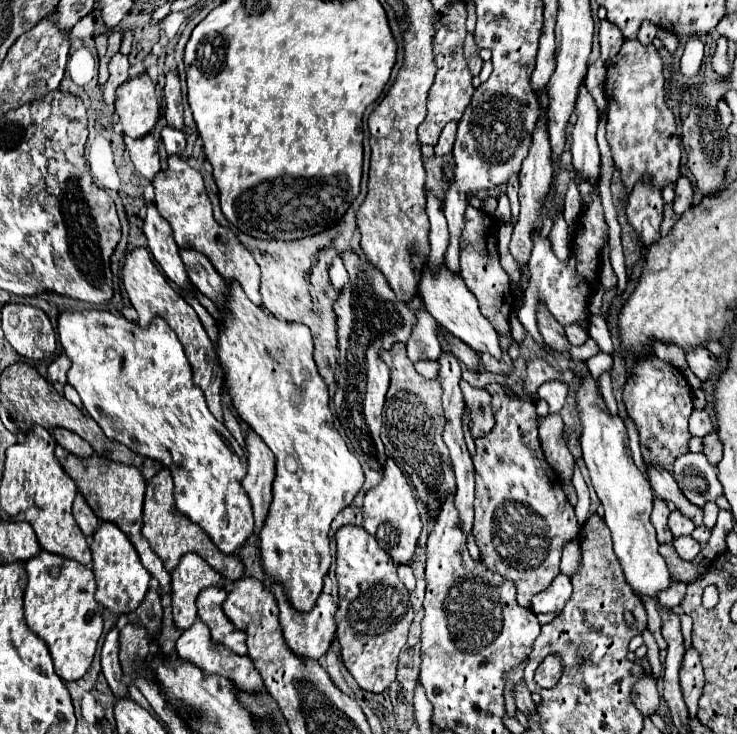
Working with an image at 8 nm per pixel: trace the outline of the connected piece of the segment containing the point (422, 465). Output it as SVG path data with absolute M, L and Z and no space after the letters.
M397 342L389 350L379 352L381 360L391 370L391 386L383 410L383 432L381 440L387 454L399 464L401 470L411 478L419 500L429 510L441 510L447 496L455 494L455 474L451 472L449 448L443 442L443 428L447 424L441 408L441 388L437 380L423 378L413 362L407 358L405 344Z

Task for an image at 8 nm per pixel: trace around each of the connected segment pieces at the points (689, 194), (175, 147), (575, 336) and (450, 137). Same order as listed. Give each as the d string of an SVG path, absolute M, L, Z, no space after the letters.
M681 176L675 184L675 202L673 202L675 214L681 216L685 210L691 208L691 202L693 202L693 186L685 176Z
M165 126L161 130L161 140L163 140L169 156L171 154L179 154L179 152L185 150L185 134L181 130L175 130L171 126Z
M577 322L565 326L565 334L567 334L567 338L569 338L569 342L571 342L573 346L581 346L581 344L585 344L585 342L589 340L587 328L585 328L583 324L577 324Z
M451 120L451 122L443 128L441 138L439 138L439 142L435 144L435 154L437 154L437 156L445 156L445 154L451 152L453 140L455 140L455 132L457 132L457 122Z

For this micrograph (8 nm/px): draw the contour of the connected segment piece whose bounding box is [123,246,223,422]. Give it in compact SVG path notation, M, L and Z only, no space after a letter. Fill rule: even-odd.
M135 248L133 252L127 254L125 264L123 264L123 286L127 288L129 300L133 304L133 308L139 314L139 324L145 326L151 322L153 316L161 316L165 318L165 322L171 326L171 330L177 334L179 342L185 348L185 354L191 362L193 368L193 380L195 384L203 390L207 406L211 410L211 414L223 422L223 412L221 412L221 388L211 388L213 384L213 376L215 372L219 372L219 362L215 356L215 348L213 342L209 340L199 316L195 314L195 310L183 300L183 296L165 280L165 276L161 274L161 270L155 266L155 262L151 260L147 248ZM211 358L211 360L209 360Z

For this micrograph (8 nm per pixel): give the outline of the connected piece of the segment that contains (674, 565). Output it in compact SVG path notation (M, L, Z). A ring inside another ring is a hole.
M661 544L659 546L659 554L665 558L673 582L691 584L691 582L699 580L707 572L707 568L709 568L709 562L707 560L701 560L699 564L691 564L691 562L681 560L671 544Z

